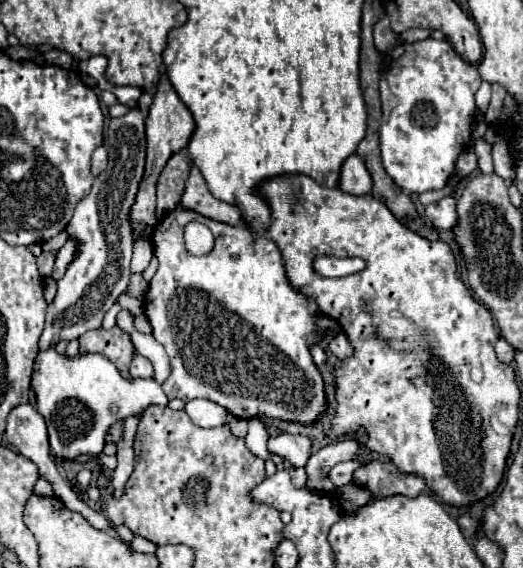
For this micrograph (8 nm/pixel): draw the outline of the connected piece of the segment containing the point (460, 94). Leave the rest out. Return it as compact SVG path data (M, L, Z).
M424 39L416 43L402 43L392 51L388 71L380 79L382 123L380 123L380 149L386 173L406 193L422 193L442 189L454 171L456 157L470 143L470 127L474 121L474 93L482 79L478 67L464 61L450 41Z

